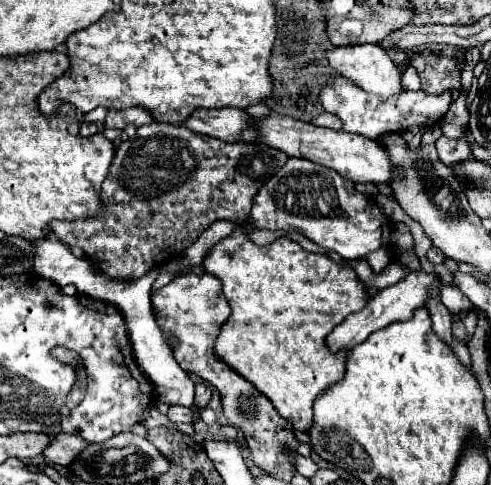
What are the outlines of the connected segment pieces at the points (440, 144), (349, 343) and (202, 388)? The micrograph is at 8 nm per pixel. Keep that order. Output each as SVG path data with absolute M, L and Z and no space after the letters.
M440 137L440 139L436 141L436 149L438 149L440 159L442 159L446 165L456 165L456 163L460 163L460 161L472 159L468 141L466 141L464 137L460 137L460 139Z
M414 271L410 273L406 279L398 281L396 285L390 285L386 289L380 289L374 297L370 297L370 301L366 303L364 309L348 315L342 323L338 323L332 333L326 337L326 347L330 349L330 353L338 353L338 351L348 351L352 349L354 345L362 343L368 339L370 333L390 325L390 323L396 323L396 321L408 321L414 313L414 309L420 309L426 305L426 297L428 295L434 295L438 293L440 289L440 283L434 275L428 275L424 271Z
M198 383L198 385L196 385L196 397L194 397L194 401L196 401L196 405L198 405L200 409L208 405L208 401L210 401L210 389L208 389L206 383Z

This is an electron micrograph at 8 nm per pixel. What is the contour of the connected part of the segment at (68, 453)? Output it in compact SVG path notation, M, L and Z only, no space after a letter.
M58 433L56 437L52 437L52 445L48 445L48 449L44 449L42 457L56 465L68 467L78 457L78 453L84 449L84 445L88 445L88 443L82 437Z

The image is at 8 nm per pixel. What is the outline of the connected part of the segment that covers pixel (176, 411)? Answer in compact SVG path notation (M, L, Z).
M176 405L176 407L170 407L170 409L168 409L166 417L168 417L172 423L190 423L190 421L192 421L192 411L186 409L186 407Z

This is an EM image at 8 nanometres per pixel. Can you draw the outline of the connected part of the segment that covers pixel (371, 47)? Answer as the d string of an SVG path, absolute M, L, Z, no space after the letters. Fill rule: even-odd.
M364 43L364 45L352 45L352 47L336 47L326 53L328 63L332 69L336 69L338 75L352 79L358 87L362 87L368 93L374 93L378 97L392 97L396 93L402 93L402 71L394 65L394 61L384 53L384 49L378 43Z

